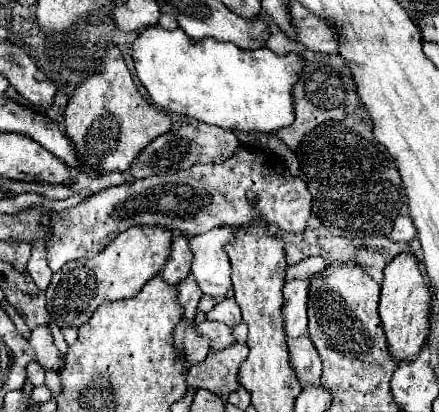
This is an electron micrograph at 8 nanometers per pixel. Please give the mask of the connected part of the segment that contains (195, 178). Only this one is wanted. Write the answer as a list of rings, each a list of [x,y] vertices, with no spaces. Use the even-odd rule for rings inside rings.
[[[240,146],[232,158],[220,164],[196,164],[188,170],[178,170],[174,174],[156,174],[144,180],[136,180],[132,184],[120,184],[106,190],[100,190],[92,194],[88,200],[84,200],[80,206],[58,212],[54,218],[54,234],[48,244],[48,266],[58,272],[66,262],[78,260],[78,258],[90,258],[96,256],[108,242],[112,242],[114,236],[120,232],[132,228],[132,226],[160,226],[168,228],[172,232],[182,232],[188,238],[200,236],[216,226],[248,226],[256,222],[266,222],[276,226],[282,232],[304,232],[306,222],[312,212],[312,198],[306,188],[306,184],[300,178],[294,178],[286,165],[276,155],[266,150]],[[248,192],[252,192],[256,198],[250,202]]]

